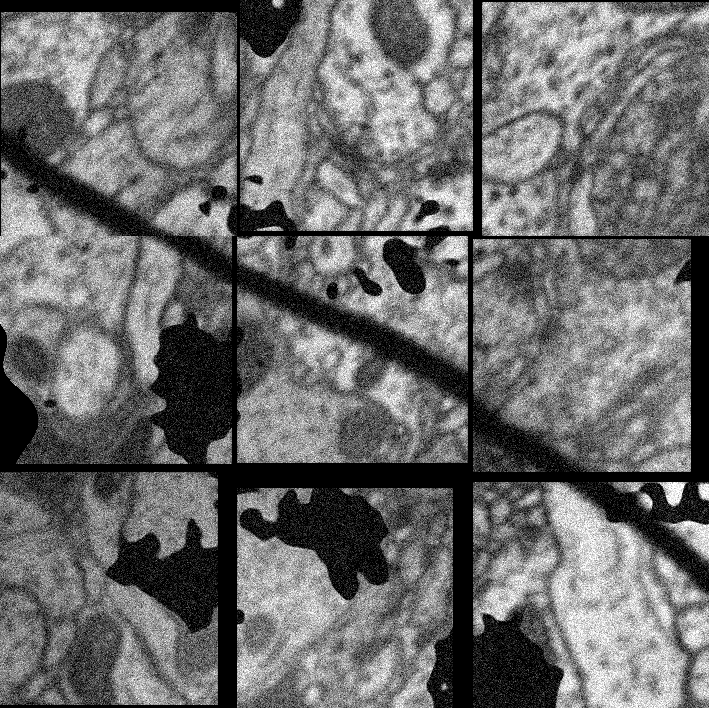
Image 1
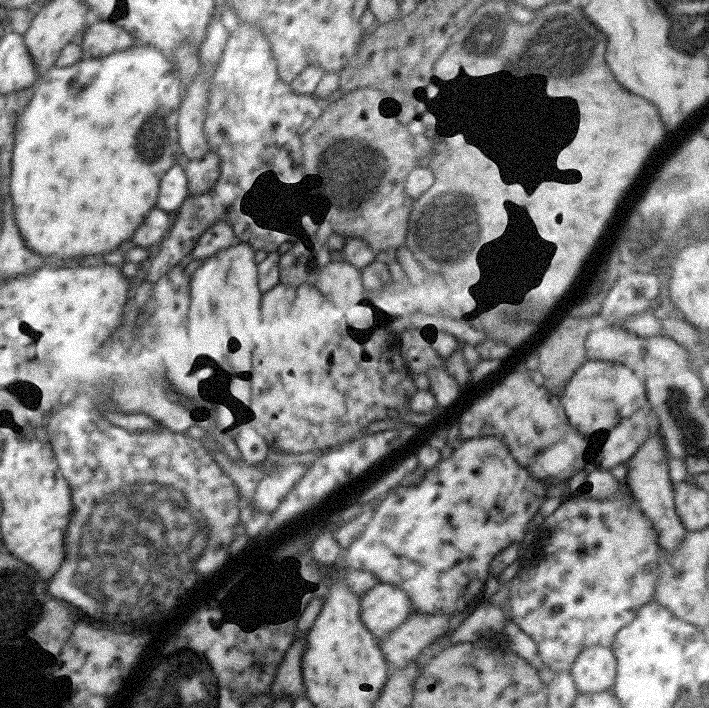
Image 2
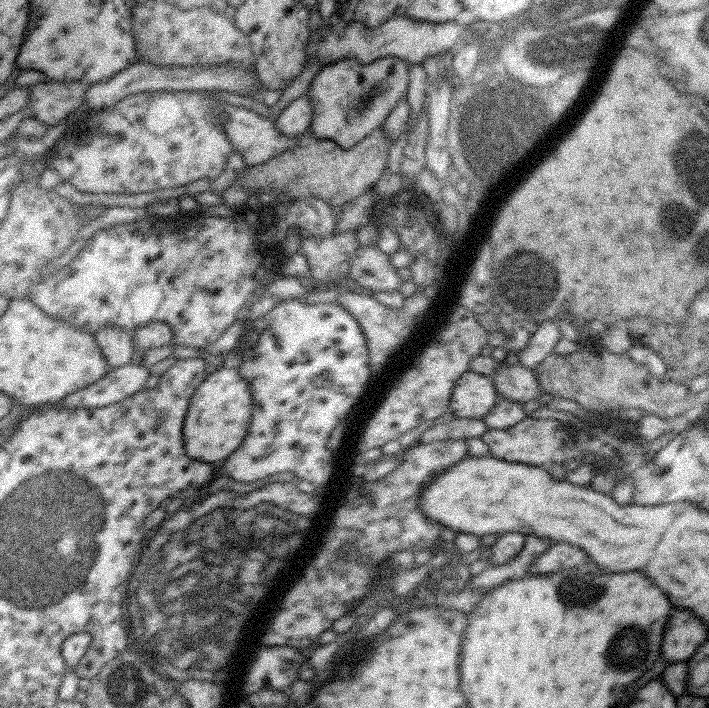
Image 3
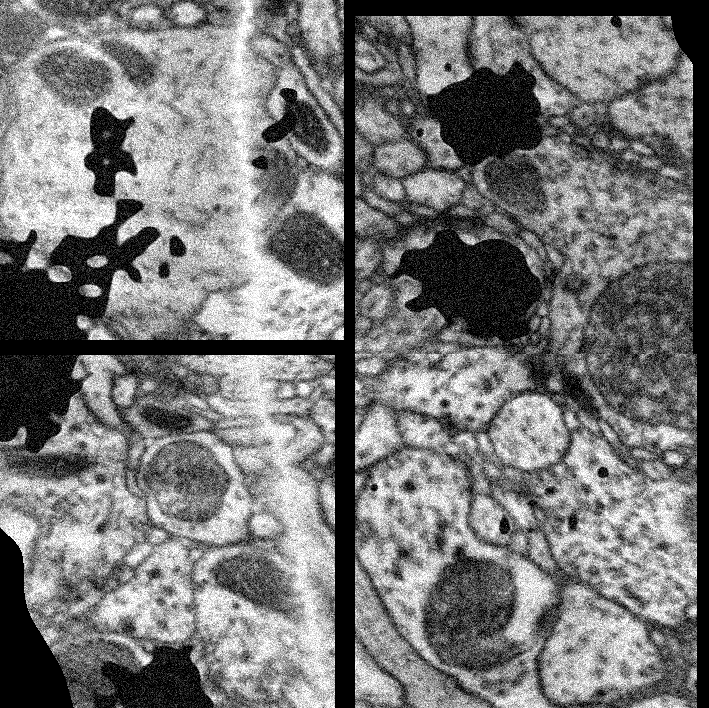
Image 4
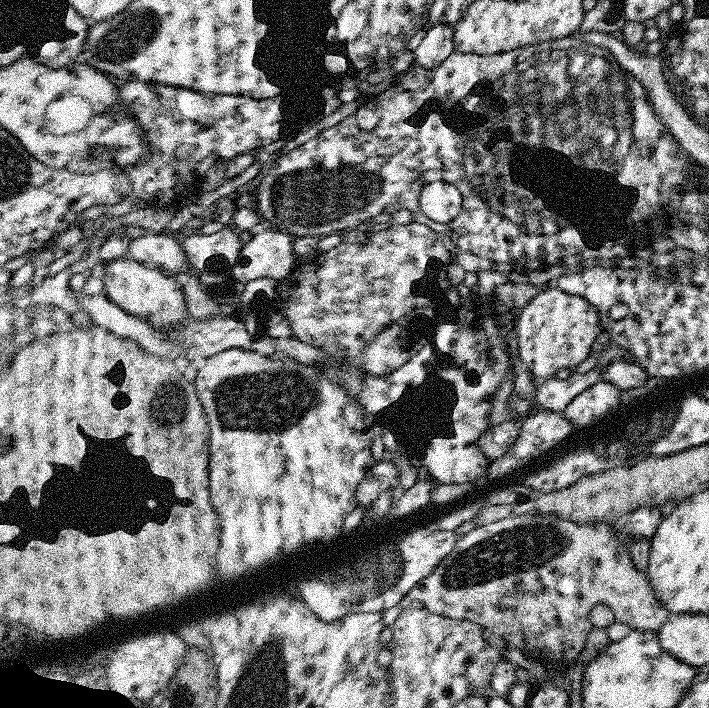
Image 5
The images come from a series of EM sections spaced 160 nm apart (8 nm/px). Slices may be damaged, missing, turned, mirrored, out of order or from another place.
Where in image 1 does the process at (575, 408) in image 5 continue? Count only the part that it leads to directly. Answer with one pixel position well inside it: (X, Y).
(438, 95)

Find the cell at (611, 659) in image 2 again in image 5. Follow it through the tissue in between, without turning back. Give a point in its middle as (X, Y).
(695, 641)

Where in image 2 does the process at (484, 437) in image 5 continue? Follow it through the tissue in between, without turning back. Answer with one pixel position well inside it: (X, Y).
(318, 373)

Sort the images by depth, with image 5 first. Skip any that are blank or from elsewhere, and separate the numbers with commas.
5, 4, 1, 3, 2

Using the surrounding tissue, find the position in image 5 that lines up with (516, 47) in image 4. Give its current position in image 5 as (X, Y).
(212, 107)

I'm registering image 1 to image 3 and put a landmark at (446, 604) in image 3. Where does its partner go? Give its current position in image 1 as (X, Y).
(649, 433)

